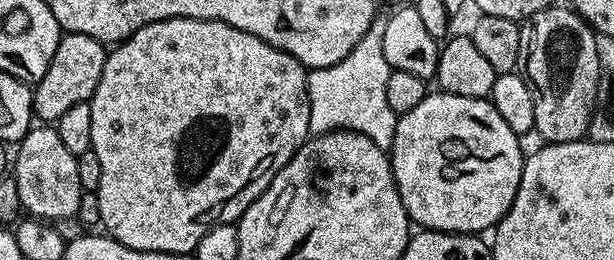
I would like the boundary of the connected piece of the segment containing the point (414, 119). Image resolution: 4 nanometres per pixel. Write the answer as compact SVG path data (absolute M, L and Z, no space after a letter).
M445 92L437 93L427 93L426 98L420 100L420 104L416 104L416 108L412 108L412 112L404 112L398 115L396 132L388 151L390 167L394 173L394 183L400 192L400 200L404 204L406 214L410 217L411 223L428 230L444 230L447 234L473 234L478 236L497 226L498 221L510 211L510 205L514 202L514 197L520 184L520 176L523 173L524 149L522 150L521 144L518 143L521 142L519 135L514 134L512 128L508 128L508 124L504 124L504 120L500 117L500 112L496 112L496 108L489 98L456 96L455 94L447 94Z

